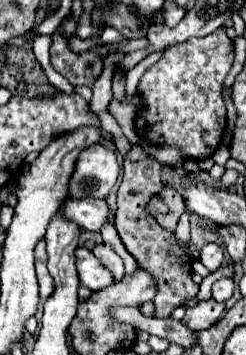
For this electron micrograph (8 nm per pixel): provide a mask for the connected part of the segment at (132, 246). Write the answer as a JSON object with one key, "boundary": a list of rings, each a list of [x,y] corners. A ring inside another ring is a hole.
{"boundary":[[[124,159],[124,175],[118,187],[118,211],[116,211],[116,229],[126,245],[128,253],[136,257],[142,269],[150,271],[158,281],[158,293],[154,297],[156,317],[170,317],[170,313],[180,307],[180,301],[194,297],[198,287],[192,281],[192,257],[180,247],[174,233],[156,223],[156,219],[146,211],[146,205],[154,193],[160,189],[160,163],[154,159],[148,161],[126,161]]]}

